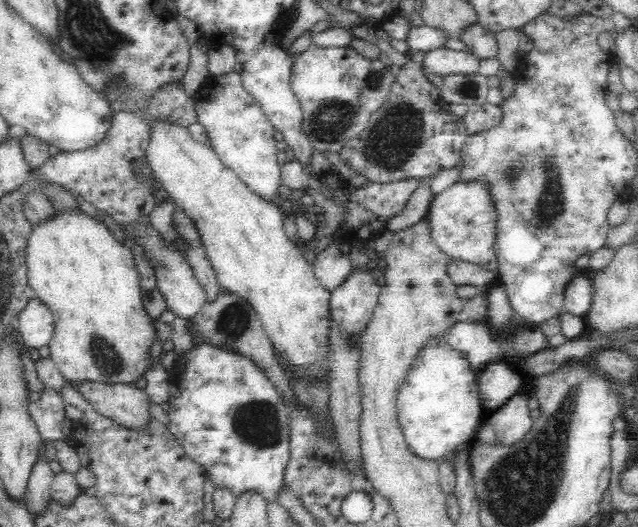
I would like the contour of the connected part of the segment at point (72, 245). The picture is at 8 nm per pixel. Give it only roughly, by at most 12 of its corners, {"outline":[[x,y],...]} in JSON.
{"outline":[[82,210],[32,224],[28,283],[72,387],[132,384],[161,336],[130,245]]}

